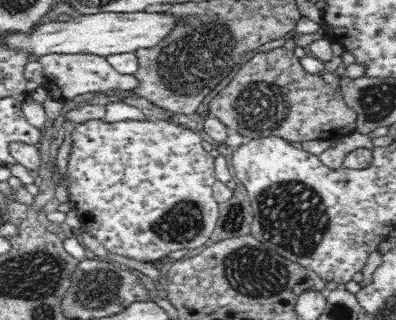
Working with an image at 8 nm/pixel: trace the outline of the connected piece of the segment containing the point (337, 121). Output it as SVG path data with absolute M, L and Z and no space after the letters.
M277 47L267 52L256 53L209 102L209 115L224 123L230 131L238 131L246 139L264 138L268 135L280 135L286 141L303 143L310 140L340 139L354 133L357 112L346 104L340 92L327 85L323 77L308 73L298 63L298 57L284 47Z

